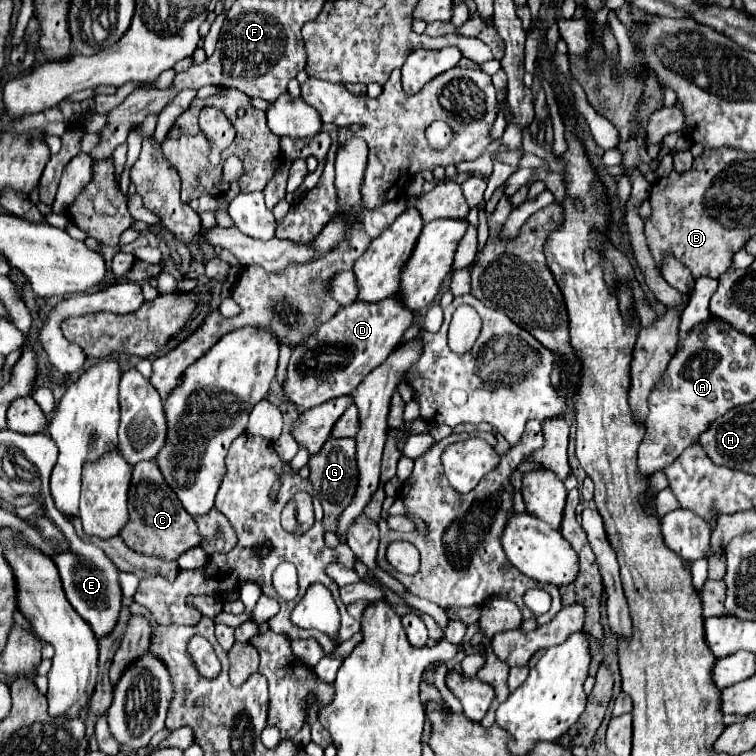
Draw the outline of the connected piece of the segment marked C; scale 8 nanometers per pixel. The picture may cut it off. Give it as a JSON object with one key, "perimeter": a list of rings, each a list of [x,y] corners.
{"perimeter":[[[140,462],[134,466],[128,488],[128,510],[130,520],[122,528],[120,536],[134,552],[162,560],[178,560],[186,550],[200,546],[200,534],[194,518],[184,510],[178,496],[166,484],[156,462]]]}

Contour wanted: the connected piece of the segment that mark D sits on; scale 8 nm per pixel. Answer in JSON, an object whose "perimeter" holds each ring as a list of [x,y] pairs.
{"perimeter":[[[388,296],[378,304],[354,302],[342,306],[316,334],[292,350],[282,400],[294,404],[298,410],[310,410],[332,398],[352,396],[364,376],[380,366],[398,346],[410,324],[412,312],[396,296]]]}

